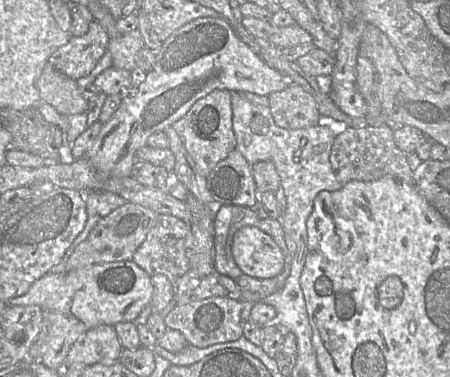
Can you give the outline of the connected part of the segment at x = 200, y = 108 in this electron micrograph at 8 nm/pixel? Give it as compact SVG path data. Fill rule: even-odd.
M214 90L198 100L186 115L171 126L182 139L198 171L207 178L215 166L236 149L231 92Z

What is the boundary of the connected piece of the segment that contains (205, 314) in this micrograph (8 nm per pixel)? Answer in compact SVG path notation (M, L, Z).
M224 296L224 297L210 297L210 298L206 298L206 299L199 300L199 301L193 301L191 303L184 304L184 305L176 305L175 308L172 309L165 316L164 323L167 328L180 331L185 336L188 344L190 344L191 346L197 347L197 348L205 348L213 344L236 341L240 337L243 336L243 323L241 319L241 313L242 313L245 303L250 303L250 302L243 302L242 300L234 298L234 297Z

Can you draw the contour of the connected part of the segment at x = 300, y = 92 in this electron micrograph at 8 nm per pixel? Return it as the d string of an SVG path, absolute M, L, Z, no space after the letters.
M290 84L268 96L275 123L285 129L302 129L323 122L314 98L301 86Z

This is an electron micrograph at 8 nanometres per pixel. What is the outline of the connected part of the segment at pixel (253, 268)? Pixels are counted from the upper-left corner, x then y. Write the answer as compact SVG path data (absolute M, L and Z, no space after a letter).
M244 226L235 233L232 255L241 271L254 278L276 277L285 264L283 252L274 239L255 226Z

